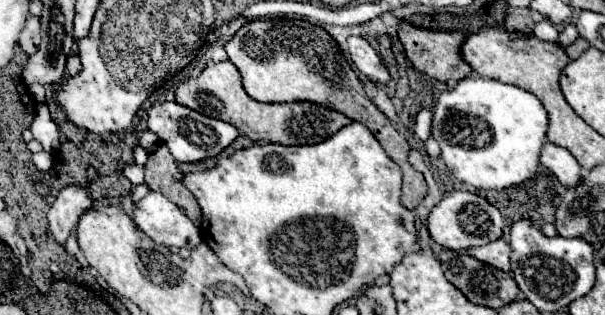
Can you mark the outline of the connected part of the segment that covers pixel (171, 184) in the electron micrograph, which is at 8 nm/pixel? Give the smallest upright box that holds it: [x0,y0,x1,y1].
[145,162,201,226]

